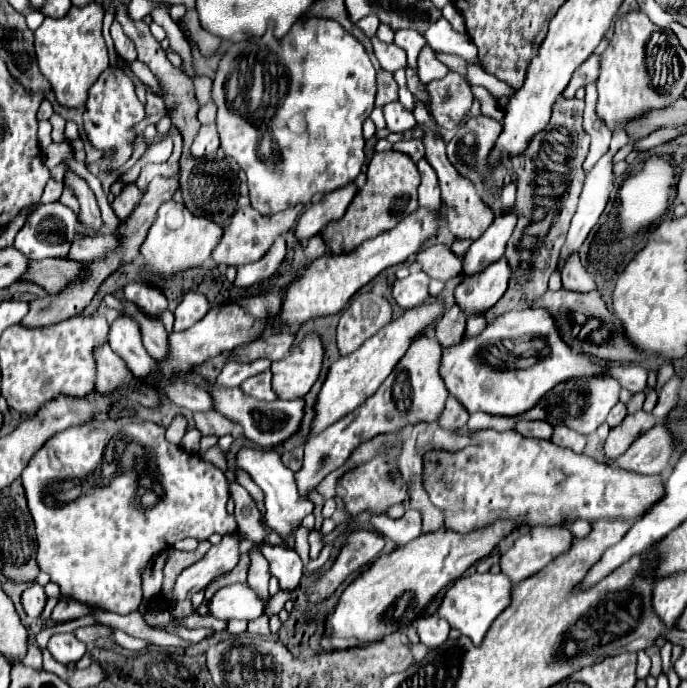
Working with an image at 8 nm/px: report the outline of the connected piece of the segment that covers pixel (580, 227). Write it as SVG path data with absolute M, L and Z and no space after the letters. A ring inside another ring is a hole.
M618 128L616 132L613 133L609 151L607 151L607 153L605 153L605 155L597 161L597 165L595 165L595 167L587 173L585 187L583 187L583 193L581 193L581 197L579 197L579 207L577 207L577 213L575 213L575 217L573 217L573 221L571 221L571 229L569 229L567 241L565 241L563 249L561 249L561 261L559 261L559 265L557 265L557 271L561 271L561 269L563 269L563 265L565 265L565 261L567 261L567 257L569 257L569 255L573 255L573 253L577 253L577 251L579 251L579 247L581 247L581 243L587 239L589 231L597 225L597 221L599 221L599 217L601 217L601 213L603 213L603 209L605 209L605 205L607 205L607 201L609 201L609 193L611 193L611 189L613 189L611 157L616 154L620 147L625 146L627 143L627 133L624 132L623 129Z

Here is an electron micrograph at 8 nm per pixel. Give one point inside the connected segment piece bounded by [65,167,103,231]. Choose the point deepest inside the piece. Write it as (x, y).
(89, 214)

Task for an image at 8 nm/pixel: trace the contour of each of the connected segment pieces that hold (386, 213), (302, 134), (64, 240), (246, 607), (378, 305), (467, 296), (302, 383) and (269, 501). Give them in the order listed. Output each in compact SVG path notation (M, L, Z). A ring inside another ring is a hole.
M399 151L375 153L367 169L367 183L353 197L345 217L341 221L335 221L333 225L327 225L321 231L327 249L335 255L349 253L363 241L393 229L403 217L411 215L419 207L417 189L419 189L419 171L417 165L411 161L411 157L405 157Z
M301 19L283 39L275 39L267 33L257 41L245 41L245 45L231 45L221 59L213 81L213 101L219 107L217 131L221 137L221 149L245 171L251 205L259 213L279 213L293 205L307 205L315 195L341 189L351 183L365 161L365 139L361 127L373 111L375 89L375 69L365 47L331 19ZM251 65L255 65L255 75L269 75L269 79L275 79L277 83L287 83L287 87L281 87L287 91L275 115L263 125L253 123L227 107L227 83L241 81L243 71L253 69ZM263 133L267 133L273 143L263 143Z
M57 203L39 205L15 237L15 247L29 259L65 257L75 237L75 213Z
M235 583L215 593L211 601L211 615L217 619L257 619L263 615L263 599L247 585Z
M373 291L357 295L341 315L337 327L337 347L341 355L359 349L369 337L391 321L391 305Z
M503 255L483 271L475 275L465 275L463 281L455 287L455 303L465 309L467 315L485 313L503 297L509 279L511 267L507 263L507 257Z
M307 333L289 355L271 365L273 389L279 399L305 397L321 375L325 347L319 333Z
M241 447L241 451L237 453L237 465L239 469L247 471L251 475L251 479L263 489L265 493L265 519L267 525L277 531L277 535L287 541L295 529L301 527L301 521L305 515L309 515L313 511L313 503L307 501L305 497L301 497L297 485L295 485L295 473L283 465L279 453L275 451L263 451L263 449L251 449L251 447Z

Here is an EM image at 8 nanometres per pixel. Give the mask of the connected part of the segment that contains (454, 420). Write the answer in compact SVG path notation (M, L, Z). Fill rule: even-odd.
M453 397L447 399L445 403L445 411L439 417L439 427L445 431L459 431L465 427L469 419L469 413L465 413L465 409L461 409L461 405L457 405L457 401L453 401Z

